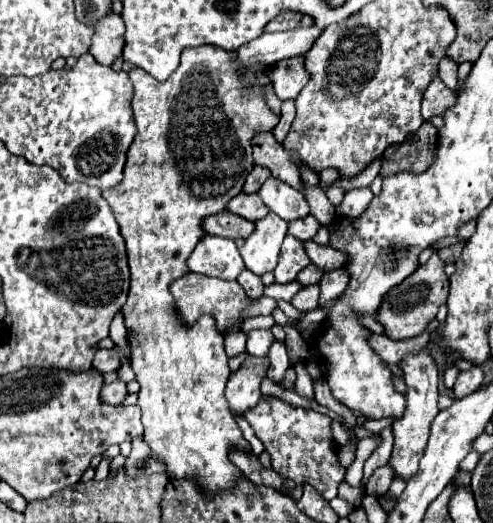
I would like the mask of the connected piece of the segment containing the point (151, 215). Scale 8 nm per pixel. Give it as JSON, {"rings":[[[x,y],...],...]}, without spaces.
{"rings":[[[219,46],[183,50],[179,68],[165,84],[159,84],[143,68],[133,66],[129,78],[135,88],[131,106],[137,136],[127,154],[123,180],[115,188],[103,192],[121,226],[129,254],[131,290],[121,314],[131,344],[131,368],[141,386],[137,404],[143,412],[143,438],[167,466],[169,476],[193,476],[209,492],[221,492],[235,484],[241,470],[231,466],[231,460],[227,458],[229,450],[251,450],[251,446],[241,436],[235,416],[227,410],[225,384],[231,370],[223,348],[223,334],[217,330],[215,318],[203,314],[195,324],[183,324],[175,310],[169,284],[189,272],[187,258],[205,236],[205,230],[201,228],[203,220],[223,212],[227,202],[243,190],[243,182],[255,166],[251,156],[251,138],[255,136],[255,130],[273,132],[279,124],[279,116],[265,104],[265,86],[271,84],[267,70],[271,70],[271,66],[239,66],[239,62],[235,62],[235,52],[219,50]]]}

